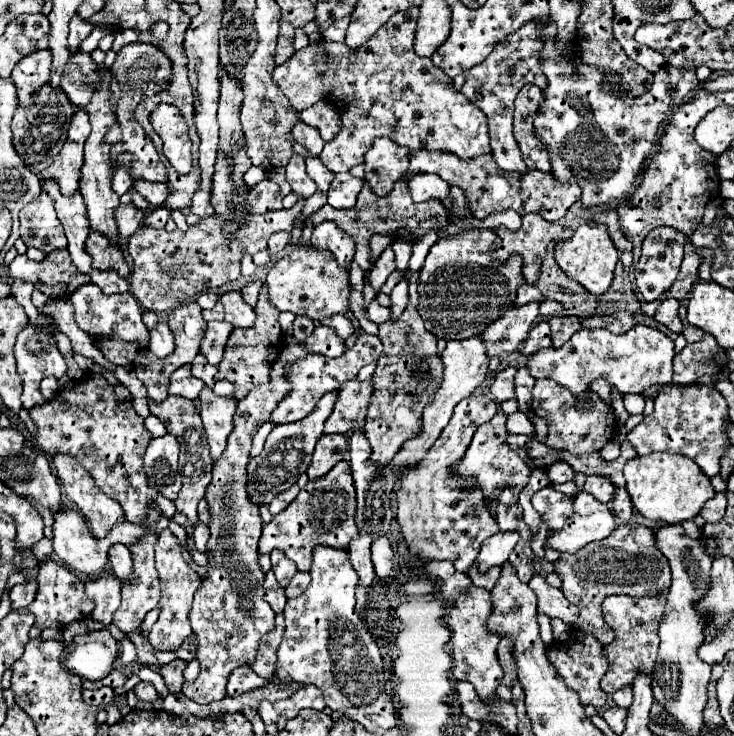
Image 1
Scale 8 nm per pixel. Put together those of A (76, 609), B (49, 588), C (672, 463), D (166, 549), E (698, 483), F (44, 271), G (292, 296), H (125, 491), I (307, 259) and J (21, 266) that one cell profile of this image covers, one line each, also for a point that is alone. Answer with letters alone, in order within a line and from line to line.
A B
C E
D
F J
G I
H

